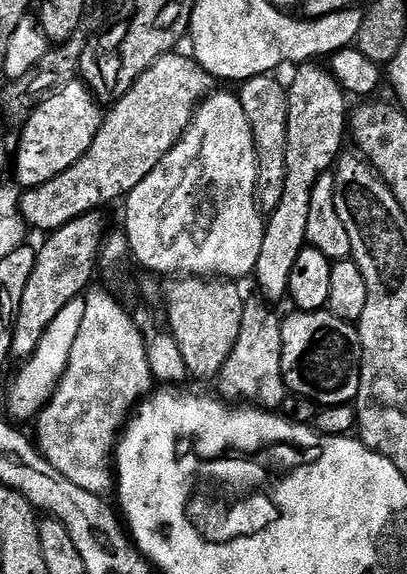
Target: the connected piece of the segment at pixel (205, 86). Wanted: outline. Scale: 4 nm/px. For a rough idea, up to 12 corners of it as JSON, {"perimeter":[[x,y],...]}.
{"perimeter":[[160,56],[87,154],[24,193],[52,234],[128,196],[181,141],[215,80]]}

